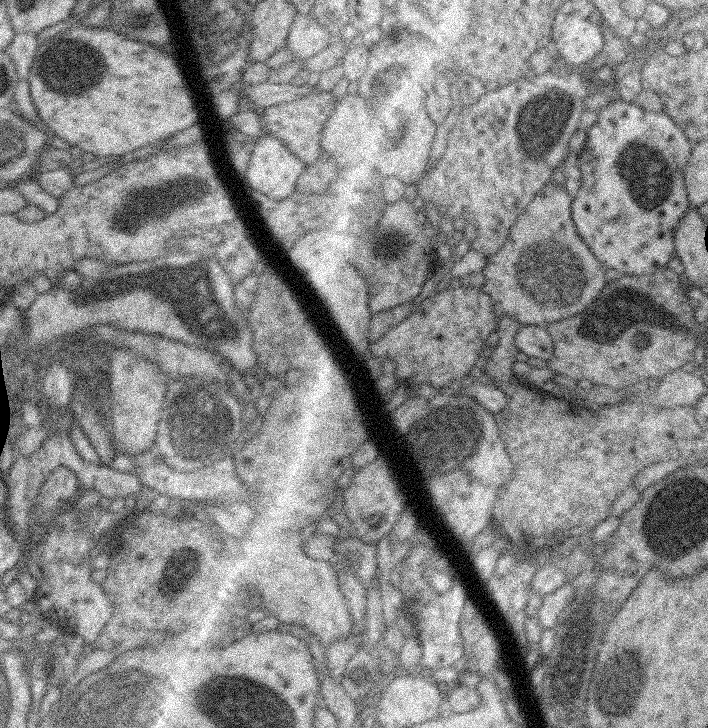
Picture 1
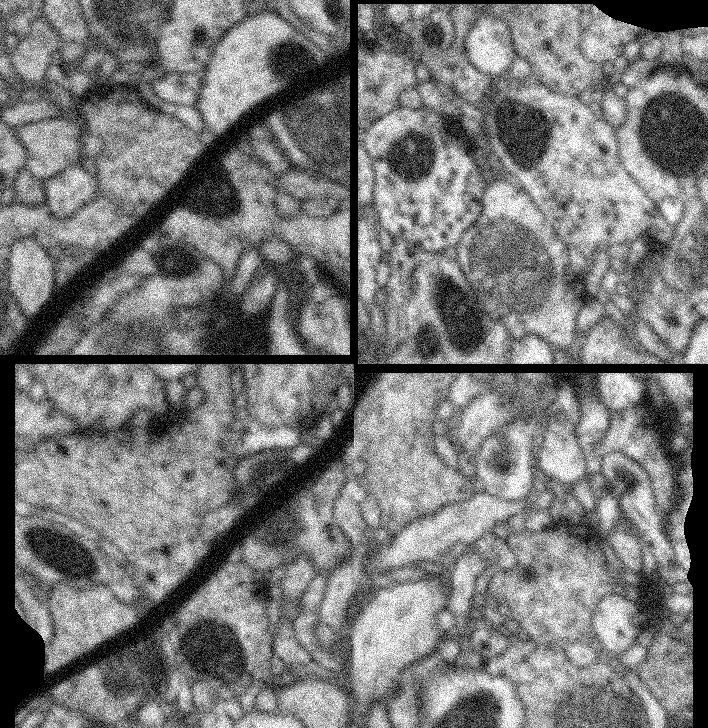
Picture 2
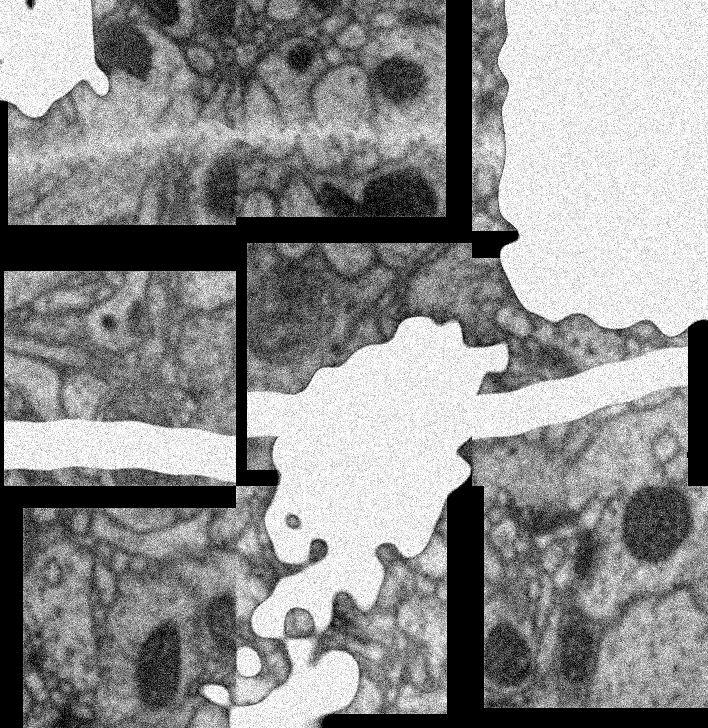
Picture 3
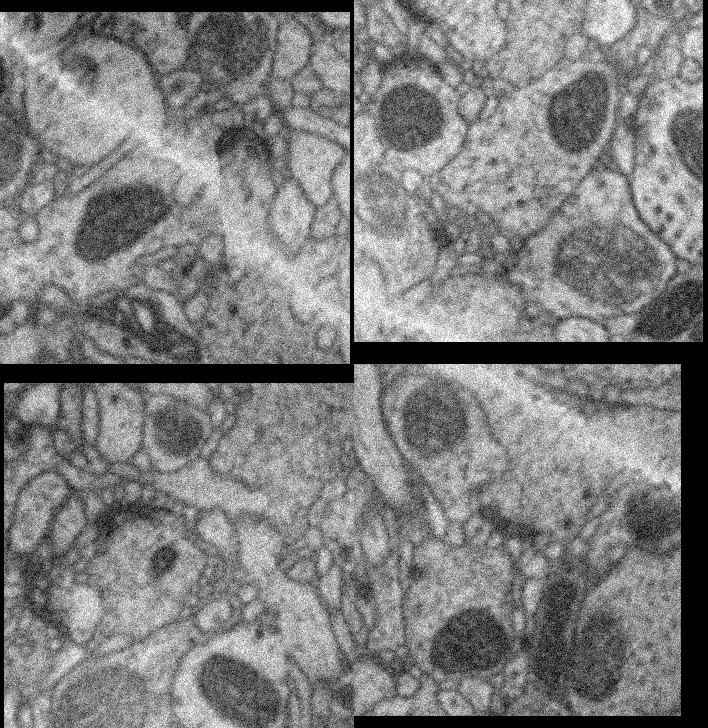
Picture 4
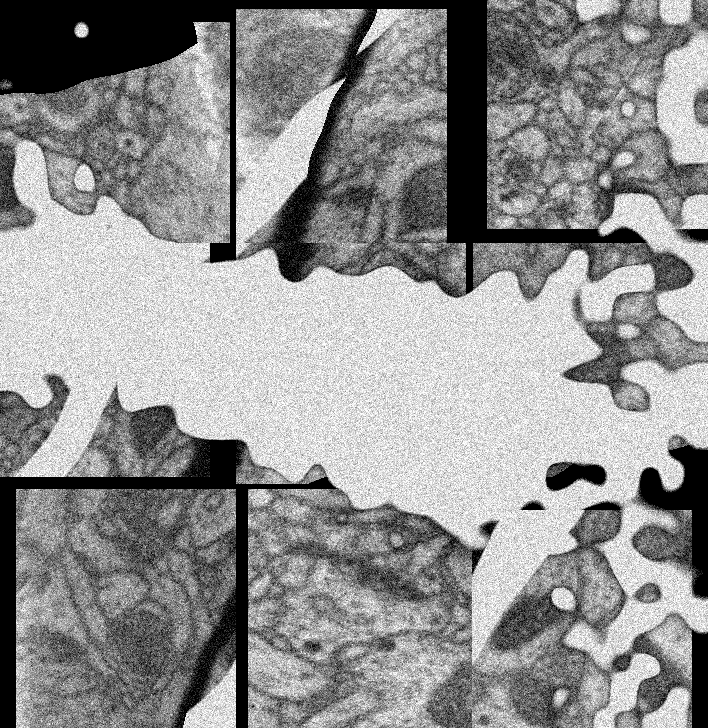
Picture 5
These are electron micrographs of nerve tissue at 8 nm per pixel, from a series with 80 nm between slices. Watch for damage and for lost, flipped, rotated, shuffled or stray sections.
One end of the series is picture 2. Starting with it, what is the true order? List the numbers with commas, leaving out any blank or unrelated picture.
2, 4, 1, 5, 3

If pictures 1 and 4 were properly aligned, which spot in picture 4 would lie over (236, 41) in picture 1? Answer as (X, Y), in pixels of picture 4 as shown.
(265, 53)

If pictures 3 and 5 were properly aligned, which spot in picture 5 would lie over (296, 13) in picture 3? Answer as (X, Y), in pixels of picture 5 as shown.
(539, 148)

